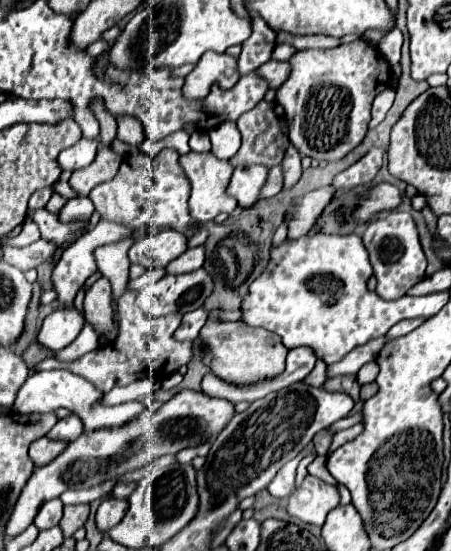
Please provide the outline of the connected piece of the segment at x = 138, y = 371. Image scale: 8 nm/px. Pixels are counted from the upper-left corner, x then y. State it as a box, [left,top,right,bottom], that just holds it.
[34,289,192,393]

